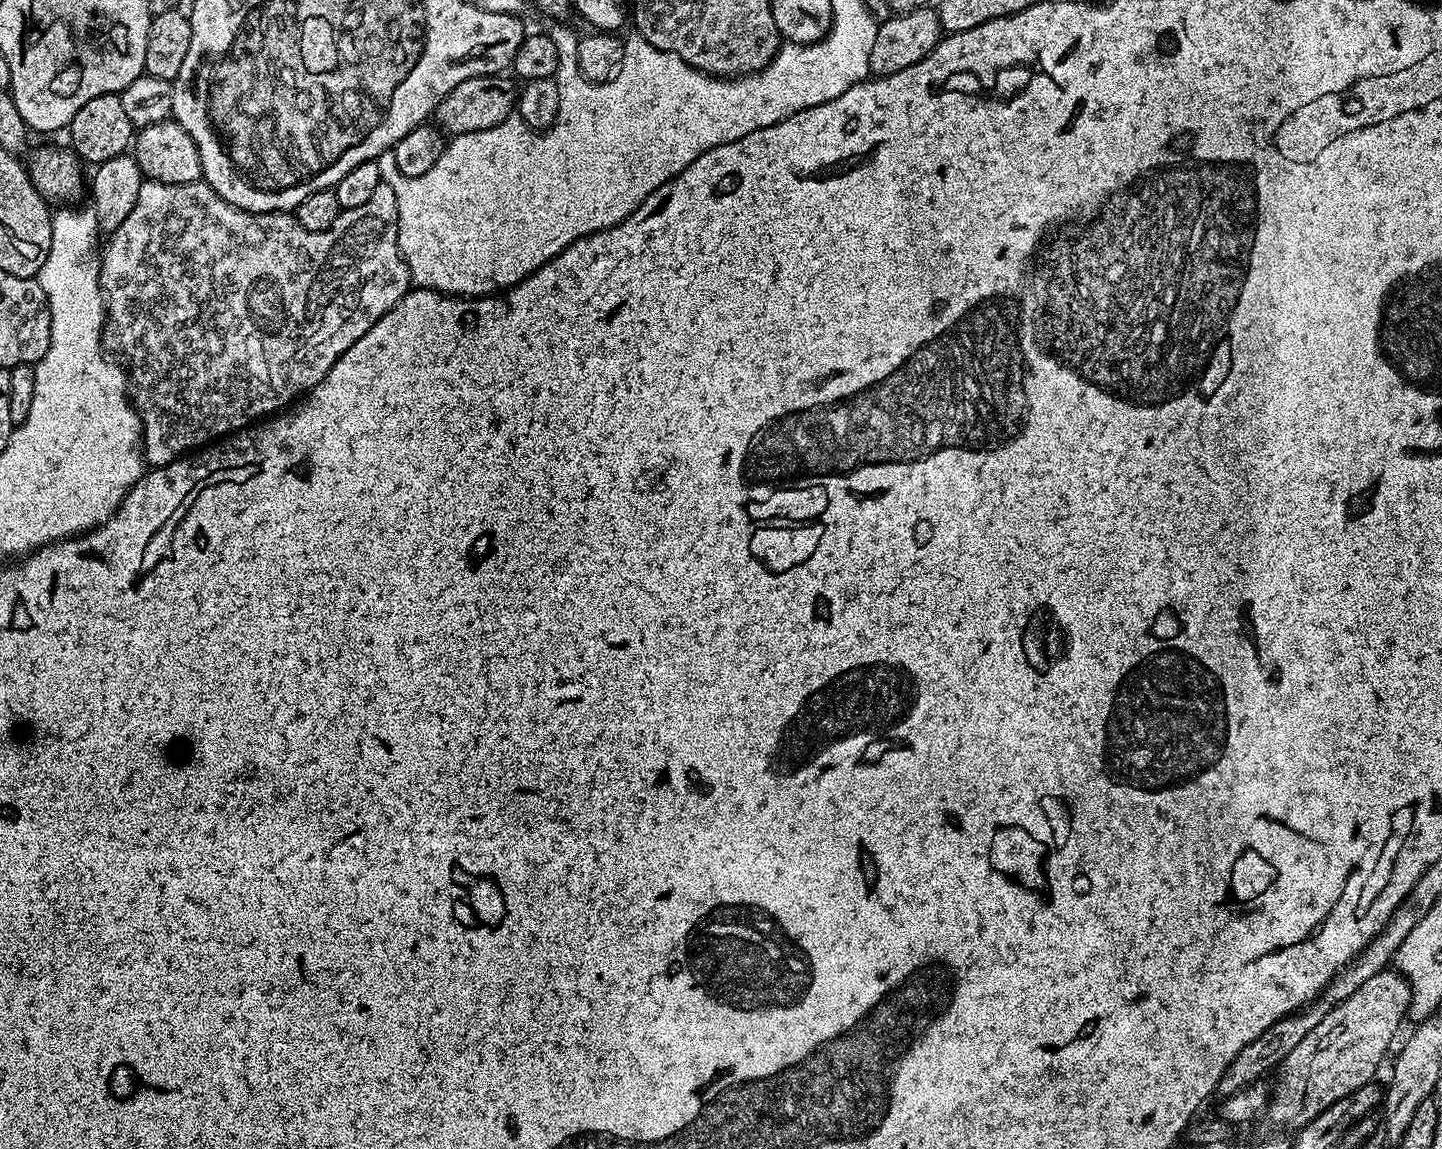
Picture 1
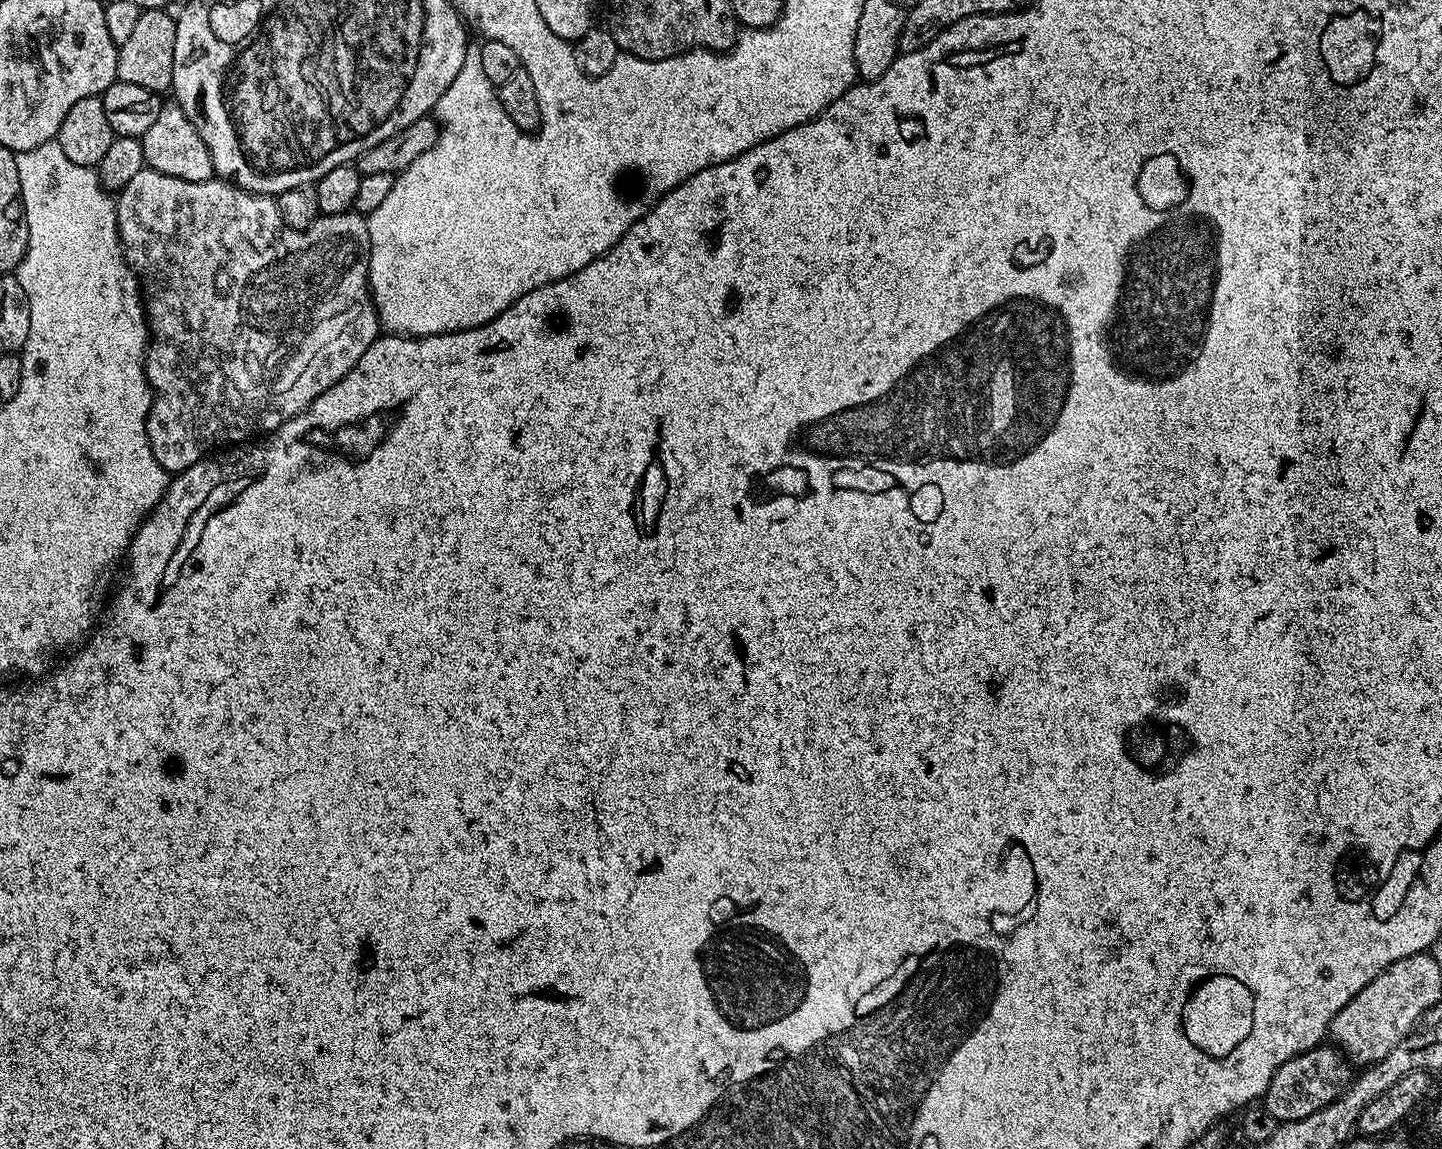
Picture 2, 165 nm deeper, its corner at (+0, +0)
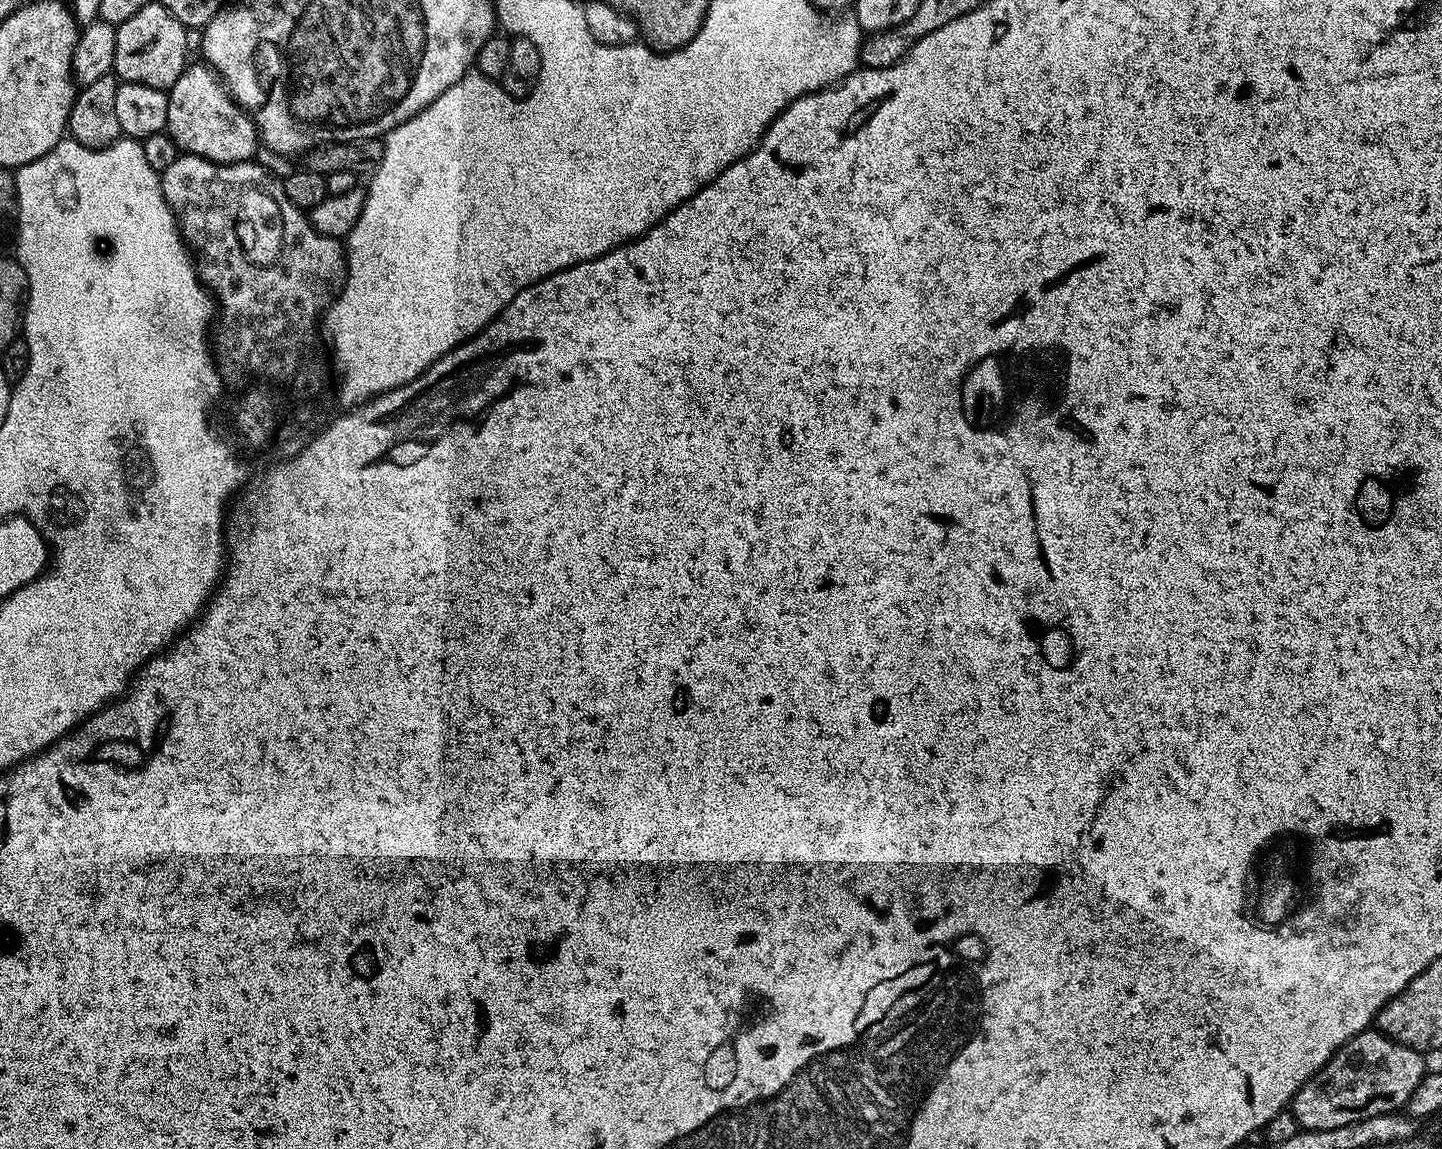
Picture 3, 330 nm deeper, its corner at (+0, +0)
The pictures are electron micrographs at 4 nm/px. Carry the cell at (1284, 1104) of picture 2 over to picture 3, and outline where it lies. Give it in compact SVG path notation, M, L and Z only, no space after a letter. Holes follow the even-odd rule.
M1365 1030L1359 1032L1354 1038L1347 1040L1347 1042L1344 1043L1342 1047L1340 1047L1340 1049L1337 1050L1337 1052L1335 1052L1335 1054L1332 1055L1315 1074L1297 1090L1296 1096L1292 1099L1290 1111L1299 1127L1310 1131L1338 1130L1338 1126L1350 1126L1350 1122L1362 1122L1366 1118L1374 1118L1375 1116L1386 1114L1387 1112L1397 1113L1404 1105L1407 1105L1410 1094L1414 1094L1414 1090L1416 1090L1421 1082L1424 1081L1426 1075L1424 1060L1425 1057L1417 1052L1415 1048L1411 1048L1405 1044L1399 1044L1397 1040L1391 1040L1391 1038L1384 1035L1384 1033L1379 1030Z

